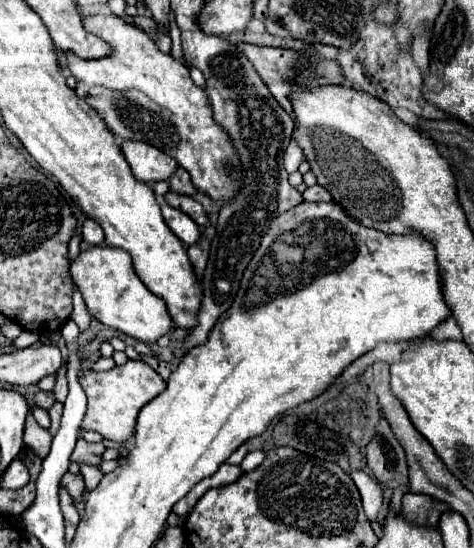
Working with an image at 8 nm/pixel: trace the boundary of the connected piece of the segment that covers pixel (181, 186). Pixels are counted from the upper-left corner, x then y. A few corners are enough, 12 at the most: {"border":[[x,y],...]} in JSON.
{"border":[[184,168],[168,178],[170,188],[178,194],[194,196],[190,174]]}

